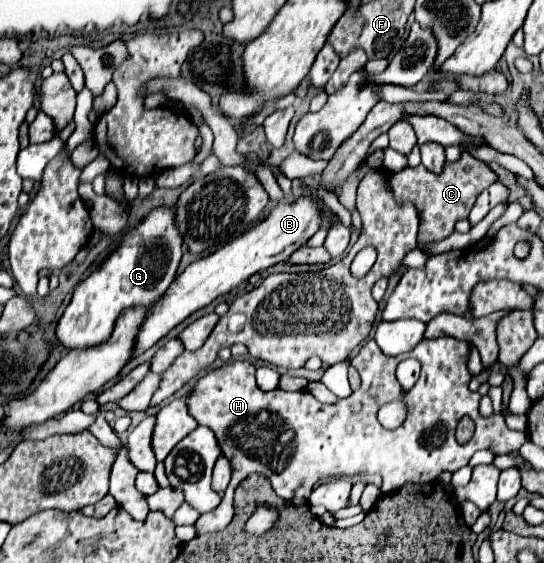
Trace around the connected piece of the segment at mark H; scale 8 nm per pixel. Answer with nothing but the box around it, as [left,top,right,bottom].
[186,336,528,534]

